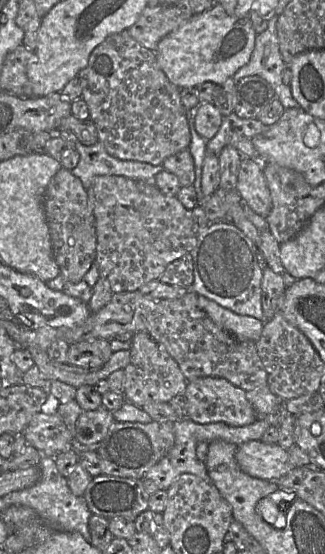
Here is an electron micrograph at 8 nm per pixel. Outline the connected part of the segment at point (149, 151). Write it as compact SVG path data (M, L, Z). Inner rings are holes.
M128 30L109 35L96 46L89 56L87 66L77 77L82 88L81 98L87 104L89 119L96 128L98 141L110 155L122 160L162 165L165 158L188 149L191 133L180 89L158 67L154 51L133 39Z

